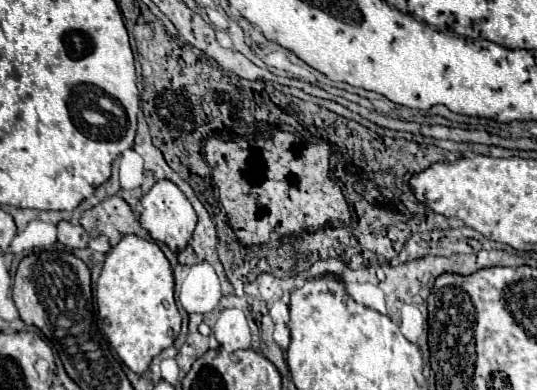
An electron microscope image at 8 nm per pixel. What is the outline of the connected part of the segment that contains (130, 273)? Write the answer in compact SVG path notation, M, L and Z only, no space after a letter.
M124 235L108 253L96 283L98 315L102 329L118 357L134 371L144 373L150 361L174 343L182 317L174 303L174 277L168 259L152 241Z

